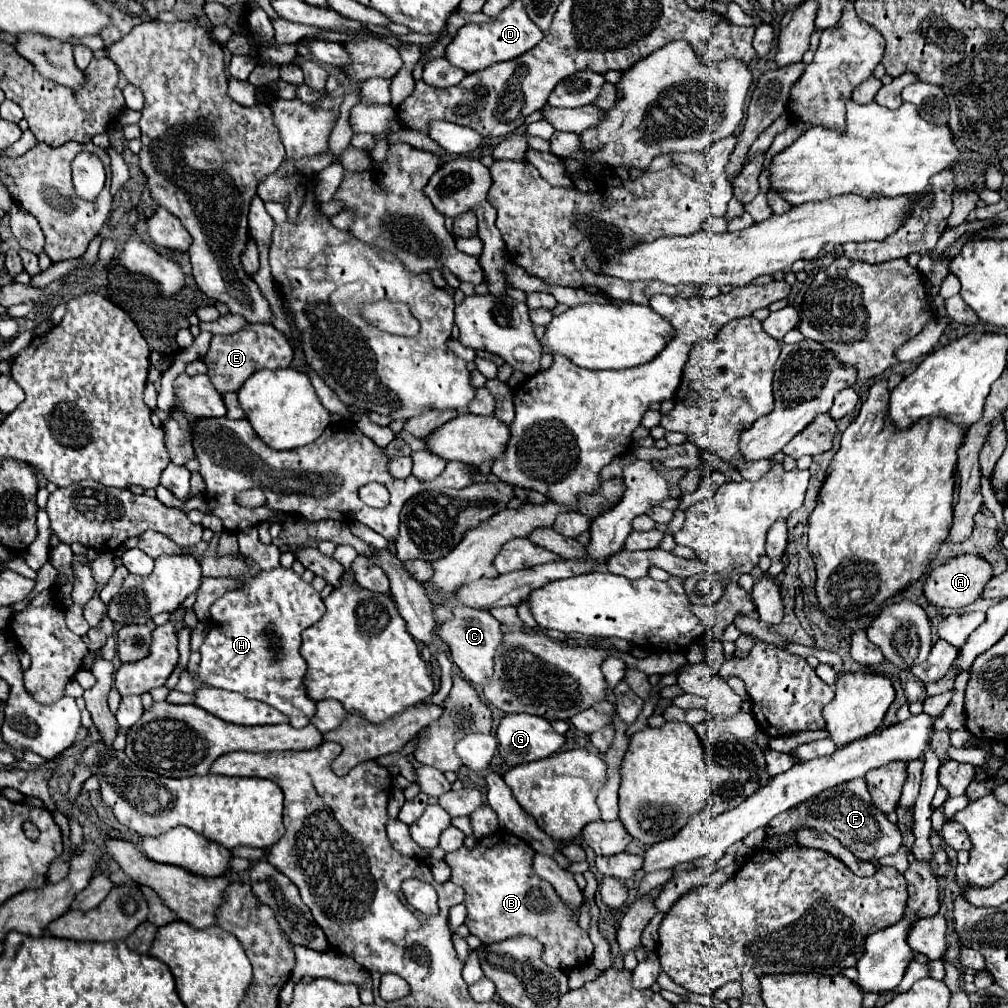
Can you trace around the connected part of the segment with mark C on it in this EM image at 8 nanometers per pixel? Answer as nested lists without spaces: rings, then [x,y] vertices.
[[[458,607],[458,611],[454,611],[454,619],[448,619],[446,623],[442,623],[442,627],[438,627],[436,635],[448,645],[452,661],[460,667],[462,675],[466,679],[470,679],[472,683],[484,685],[486,679],[492,675],[496,645],[502,641],[500,623],[490,615],[490,611]]]

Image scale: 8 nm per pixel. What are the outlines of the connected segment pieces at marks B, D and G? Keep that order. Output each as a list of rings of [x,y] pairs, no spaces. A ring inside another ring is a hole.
[[[498,831],[484,841],[478,841],[474,849],[462,847],[446,855],[452,869],[450,881],[460,885],[466,893],[466,925],[484,947],[508,937],[530,935],[544,945],[546,965],[562,971],[586,965],[592,959],[594,945],[588,933],[578,925],[576,915],[570,915],[570,907],[562,903],[554,887],[534,873],[532,857],[534,849],[506,831]]]
[[[512,1],[492,23],[464,25],[458,31],[458,35],[452,39],[452,43],[446,47],[444,57],[446,61],[450,61],[450,65],[462,69],[464,73],[476,73],[494,63],[502,63],[502,61],[520,57],[522,53],[536,47],[542,39],[544,39],[544,33],[534,21],[530,21],[530,17],[526,15],[522,7],[522,1]]]
[[[524,713],[504,715],[496,729],[496,739],[500,743],[498,751],[510,767],[550,757],[564,745],[564,737],[546,719]]]

